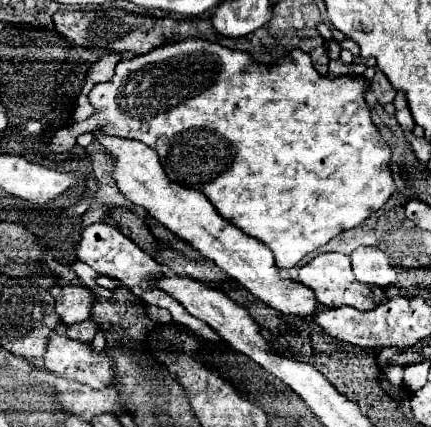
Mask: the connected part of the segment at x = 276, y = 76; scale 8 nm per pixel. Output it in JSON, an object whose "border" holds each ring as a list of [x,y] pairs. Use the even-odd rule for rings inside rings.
{"border":[[[185,40],[185,42],[179,42],[179,44],[167,44],[167,46],[155,48],[147,54],[143,54],[143,56],[135,56],[135,58],[129,58],[129,60],[123,58],[115,68],[115,74],[113,74],[111,82],[97,84],[89,92],[89,102],[95,108],[93,116],[85,122],[73,122],[73,124],[57,130],[55,136],[51,138],[49,150],[55,152],[55,154],[67,154],[77,146],[77,136],[83,134],[83,132],[91,132],[93,128],[103,128],[103,132],[107,132],[111,136],[141,140],[159,154],[161,166],[173,182],[183,184],[185,188],[195,188],[195,190],[203,192],[207,196],[207,200],[215,206],[215,210],[223,218],[227,218],[229,224],[237,226],[247,236],[253,236],[253,238],[257,238],[259,242],[263,242],[265,246],[271,248],[277,268],[291,268],[291,266],[297,266],[303,256],[307,256],[315,248],[327,244],[339,232],[349,230],[353,226],[359,226],[367,216],[377,212],[389,200],[389,196],[395,190],[395,182],[393,182],[393,176],[391,176],[391,170],[389,170],[391,150],[383,142],[383,138],[379,136],[375,124],[371,122],[371,112],[369,112],[367,102],[363,98],[367,88],[369,88],[369,84],[363,78],[321,76],[313,68],[311,56],[307,56],[301,50],[293,50],[283,60],[279,60],[279,64],[275,64],[271,68],[265,68],[265,66],[255,64],[251,60],[251,56],[247,56],[245,52],[229,50],[221,44],[211,44],[211,42],[205,42],[205,40]]]}

